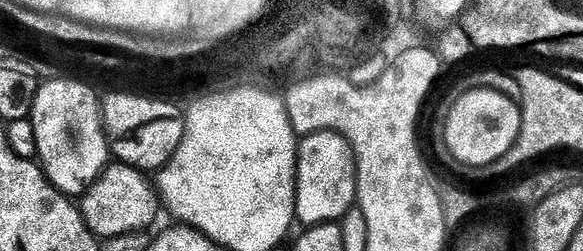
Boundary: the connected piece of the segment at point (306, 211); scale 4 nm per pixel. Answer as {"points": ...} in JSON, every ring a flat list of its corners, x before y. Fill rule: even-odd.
{"points":[[315,131,312,135,305,135,299,140,296,148,296,219,304,222,304,225,314,223,334,223,344,218,344,214,357,202,356,197,356,155,352,152,352,146,337,131]]}

